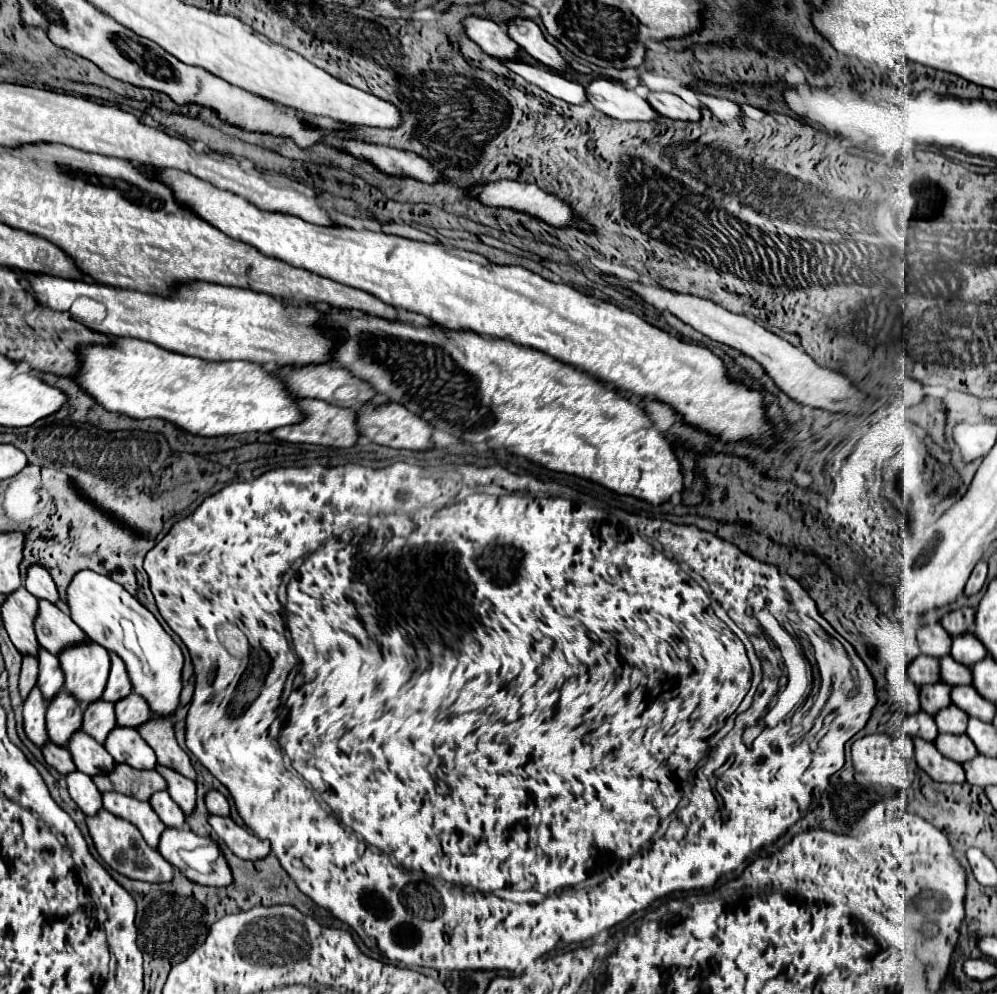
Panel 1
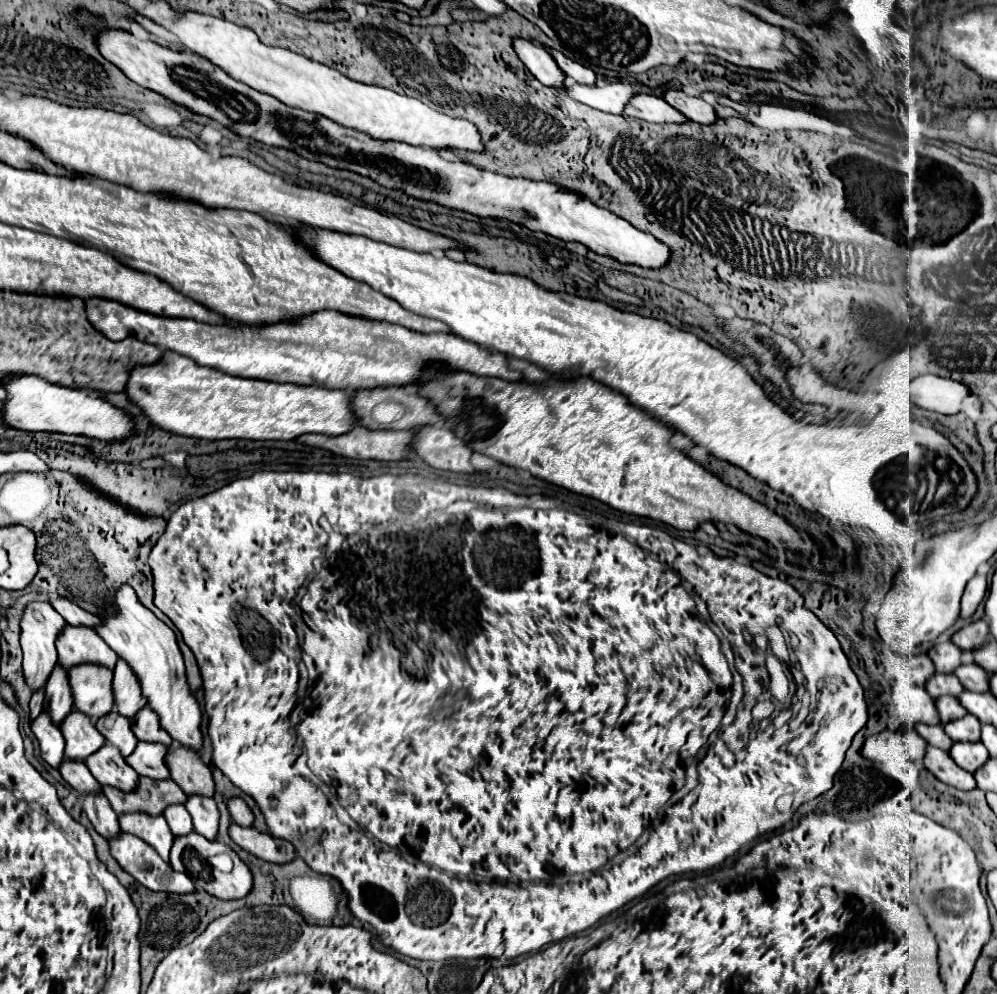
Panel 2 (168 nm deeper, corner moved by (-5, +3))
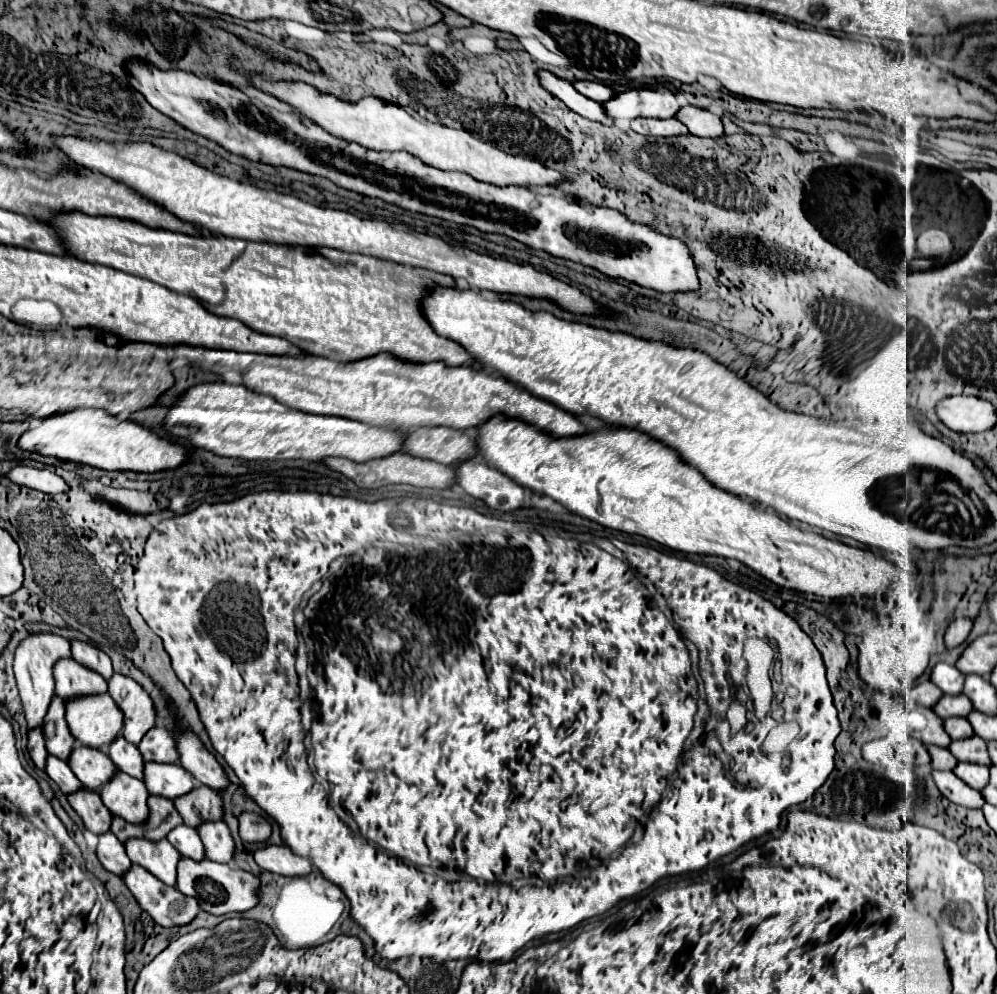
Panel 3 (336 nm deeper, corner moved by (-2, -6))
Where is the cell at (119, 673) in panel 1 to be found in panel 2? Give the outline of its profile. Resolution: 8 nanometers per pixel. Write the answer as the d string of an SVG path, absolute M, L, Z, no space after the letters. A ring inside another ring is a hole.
M118 661L114 669L114 699L118 713L126 719L132 719L148 703L148 699L142 695L136 673L132 673L126 661Z

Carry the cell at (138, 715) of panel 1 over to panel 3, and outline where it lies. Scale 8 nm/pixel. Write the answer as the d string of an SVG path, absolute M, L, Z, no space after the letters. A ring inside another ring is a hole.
M163 726L151 728L143 740L137 744L143 760L147 762L177 762L179 754L175 750L173 736L169 738L169 730Z

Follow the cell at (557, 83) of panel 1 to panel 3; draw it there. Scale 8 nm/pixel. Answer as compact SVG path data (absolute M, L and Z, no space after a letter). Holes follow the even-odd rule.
M661 86L657 90L627 90L613 96L603 108L611 120L635 120L639 116L673 118L679 110L679 100L669 88Z

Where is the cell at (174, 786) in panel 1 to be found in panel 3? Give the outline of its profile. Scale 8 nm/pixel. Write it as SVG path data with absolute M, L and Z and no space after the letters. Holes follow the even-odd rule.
M223 820L201 822L201 826L197 826L197 834L203 842L205 858L213 862L229 862L233 858L233 838Z

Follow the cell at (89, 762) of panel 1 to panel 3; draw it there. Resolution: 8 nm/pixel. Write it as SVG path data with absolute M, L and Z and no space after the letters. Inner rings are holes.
M119 768L115 770L113 778L101 786L99 796L111 814L121 816L131 824L141 824L149 814L149 792L145 790L145 784Z

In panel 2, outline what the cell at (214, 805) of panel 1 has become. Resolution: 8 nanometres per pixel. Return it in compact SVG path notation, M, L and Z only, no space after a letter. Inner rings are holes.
M238 797L230 799L230 801L228 801L228 809L230 809L232 819L234 819L238 825L242 825L242 827L252 827L252 823L254 823L254 813L252 813L252 809L250 809L242 799L238 799Z

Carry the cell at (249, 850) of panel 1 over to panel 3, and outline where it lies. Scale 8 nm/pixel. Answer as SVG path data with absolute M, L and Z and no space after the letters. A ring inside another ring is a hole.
M263 846L255 850L253 858L263 870L279 876L305 876L311 872L311 862L293 854L287 846Z

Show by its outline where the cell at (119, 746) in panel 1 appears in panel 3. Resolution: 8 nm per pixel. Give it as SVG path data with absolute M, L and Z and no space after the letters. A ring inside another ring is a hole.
M145 762L143 782L149 794L177 798L187 794L195 784L193 776L181 764L161 764L161 762Z

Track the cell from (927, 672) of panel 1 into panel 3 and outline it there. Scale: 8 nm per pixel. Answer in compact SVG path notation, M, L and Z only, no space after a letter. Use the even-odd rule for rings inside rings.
M945 694L935 706L933 710L941 716L941 718L947 718L947 716L965 716L969 714L969 710L973 710L969 698L965 694L959 694L959 696L951 696L951 694Z

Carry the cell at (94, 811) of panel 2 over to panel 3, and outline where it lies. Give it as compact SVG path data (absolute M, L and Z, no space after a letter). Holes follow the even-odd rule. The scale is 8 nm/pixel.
M105 832L105 834L99 834L99 844L97 844L97 858L101 860L101 864L121 876L125 870L129 870L131 866L131 860L127 858L125 854L125 848L123 844L115 838L113 832Z

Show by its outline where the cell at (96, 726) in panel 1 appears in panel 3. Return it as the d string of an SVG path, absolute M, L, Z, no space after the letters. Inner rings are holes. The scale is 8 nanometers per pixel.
M119 734L119 738L115 738L109 748L107 748L107 756L115 762L117 768L121 768L123 772L127 772L133 778L141 780L141 770L143 770L143 758L137 750L137 746L125 742L125 738Z

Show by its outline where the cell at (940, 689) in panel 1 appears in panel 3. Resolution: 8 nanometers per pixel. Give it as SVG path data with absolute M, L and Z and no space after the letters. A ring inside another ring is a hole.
M945 718L943 720L943 728L945 732L953 738L953 740L959 740L959 738L967 738L967 736L973 736L973 728L969 726L969 722L965 722L965 718Z

